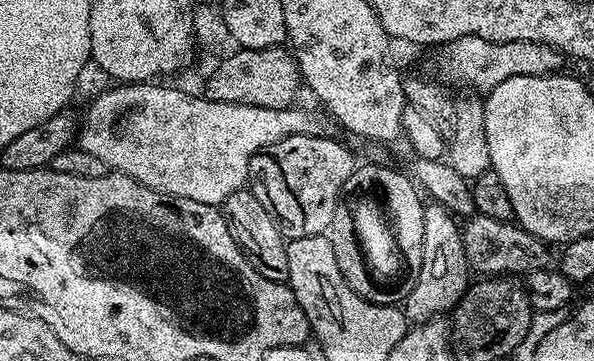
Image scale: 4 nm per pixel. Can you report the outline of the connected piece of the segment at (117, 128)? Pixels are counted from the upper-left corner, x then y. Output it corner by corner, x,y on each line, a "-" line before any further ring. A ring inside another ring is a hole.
164,83
119,84
101,93
90,102
85,117
80,117
75,144
87,150
87,154
102,159
110,171
133,177
141,185
172,199
203,202
213,207
224,205
231,194
248,183
250,160
255,153
291,136
334,139
337,134
336,123
323,110
307,110
300,106
270,110
241,103
221,103
161,84

